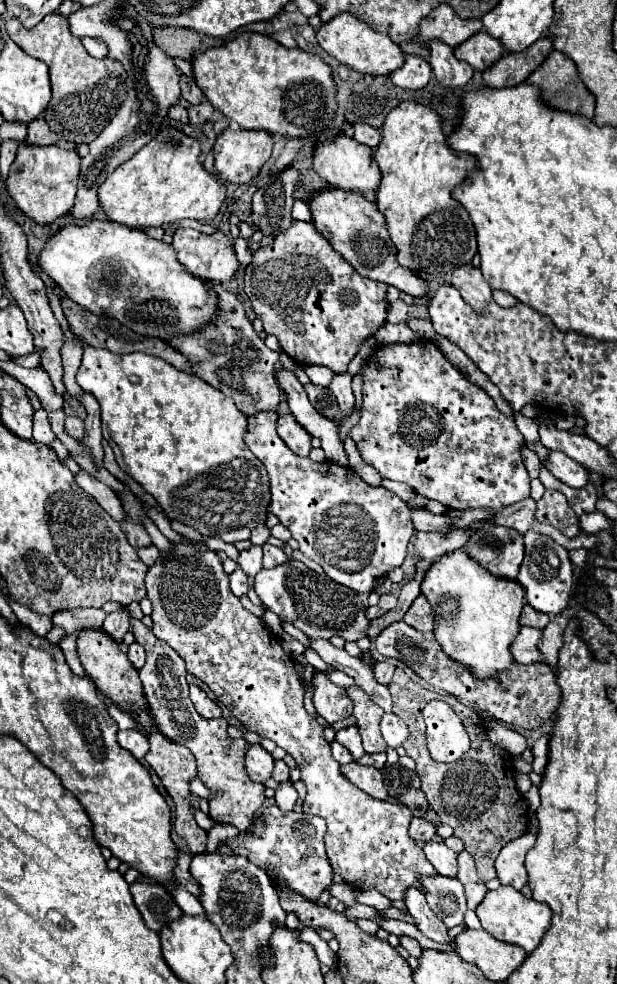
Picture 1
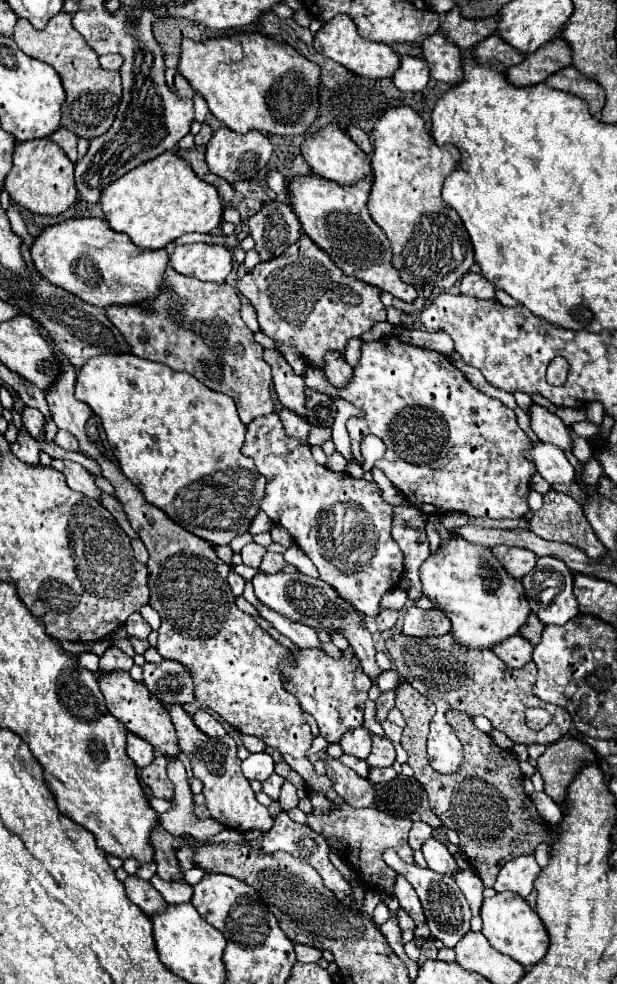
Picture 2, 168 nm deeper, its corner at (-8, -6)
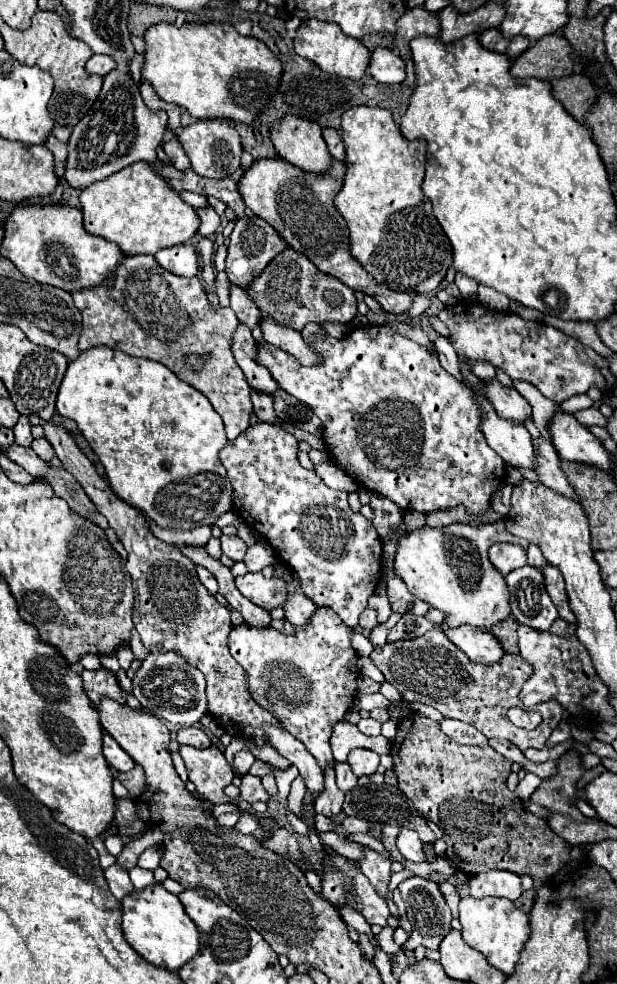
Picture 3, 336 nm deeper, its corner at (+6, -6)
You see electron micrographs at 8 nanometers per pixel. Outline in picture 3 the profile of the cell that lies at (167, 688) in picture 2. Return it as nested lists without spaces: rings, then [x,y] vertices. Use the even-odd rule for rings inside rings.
[[[173,652],[149,654],[147,660],[143,660],[133,680],[133,696],[141,702],[141,706],[147,712],[161,716],[163,720],[179,726],[191,726],[199,722],[205,714],[209,714],[203,674],[197,668],[193,668],[189,662],[185,662],[185,658]],[[181,686],[183,686],[183,692],[181,692]],[[175,692],[179,692],[181,696],[177,696]]]

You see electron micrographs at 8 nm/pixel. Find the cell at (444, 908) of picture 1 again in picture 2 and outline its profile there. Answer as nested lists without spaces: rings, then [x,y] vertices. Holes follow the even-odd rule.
[[[385,850],[383,860],[387,862],[387,866],[397,870],[397,874],[405,876],[411,882],[411,886],[417,890],[417,896],[423,904],[427,924],[429,924],[429,930],[431,930],[433,938],[439,938],[447,948],[455,948],[455,944],[469,932],[471,908],[467,906],[467,900],[463,898],[463,892],[459,890],[453,876],[451,874],[437,874],[429,868],[419,868],[419,866],[405,864],[405,862],[399,860],[399,856],[393,850]]]

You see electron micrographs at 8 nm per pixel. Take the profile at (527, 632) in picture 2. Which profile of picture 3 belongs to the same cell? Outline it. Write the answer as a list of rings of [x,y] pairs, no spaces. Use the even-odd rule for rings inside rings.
[[[509,616],[505,622],[499,622],[491,630],[491,634],[499,640],[501,648],[505,650],[505,654],[519,654],[519,650],[517,650],[517,626],[519,626],[517,620]]]

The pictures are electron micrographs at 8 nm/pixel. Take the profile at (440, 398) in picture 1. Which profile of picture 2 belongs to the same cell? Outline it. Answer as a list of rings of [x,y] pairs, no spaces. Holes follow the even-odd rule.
[[[385,336],[381,340],[365,342],[361,350],[361,360],[353,370],[353,380],[347,388],[337,390],[331,386],[323,370],[307,366],[305,384],[317,392],[329,396],[341,396],[355,404],[363,414],[349,418],[347,430],[353,444],[353,458],[363,464],[359,444],[367,434],[379,436],[387,452],[375,462],[379,470],[401,490],[401,494],[425,514],[447,514],[463,512],[473,518],[521,518],[527,510],[527,498],[531,492],[531,476],[537,472],[531,460],[525,458],[525,450],[533,446],[529,436],[519,428],[513,410],[503,406],[499,400],[485,396],[469,384],[461,370],[457,370],[451,360],[429,348],[415,348],[401,342],[395,336]]]

